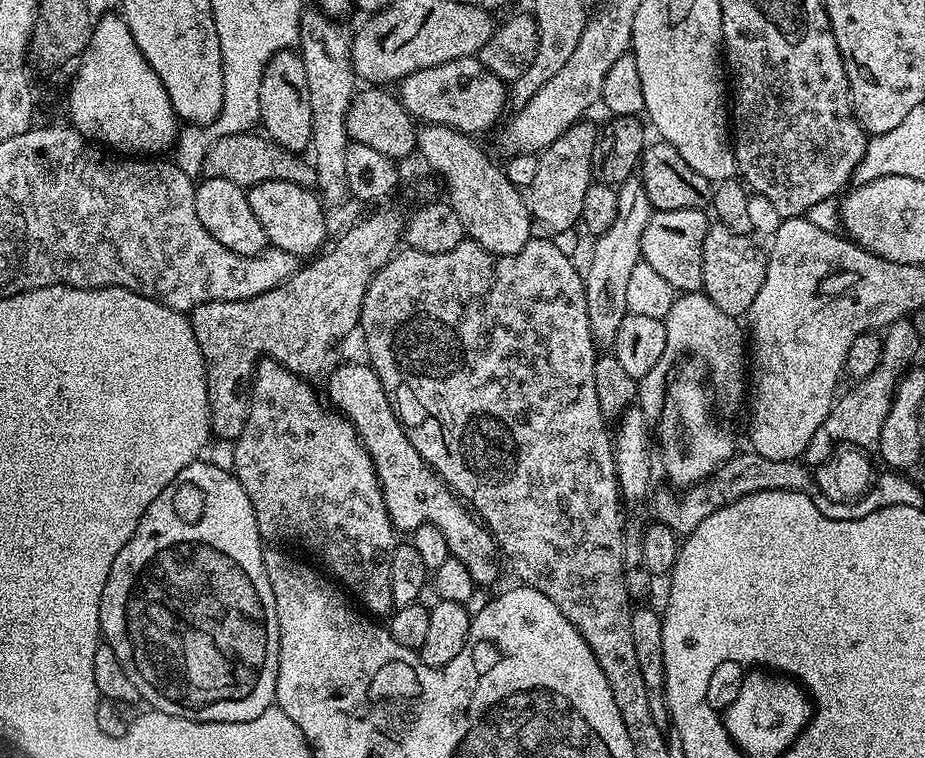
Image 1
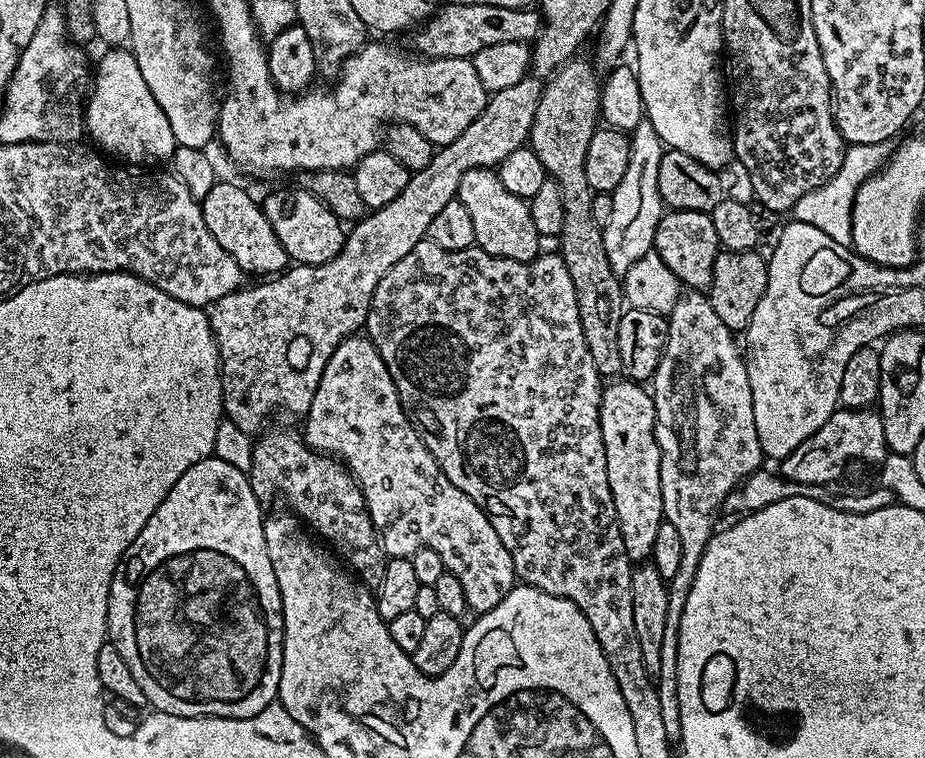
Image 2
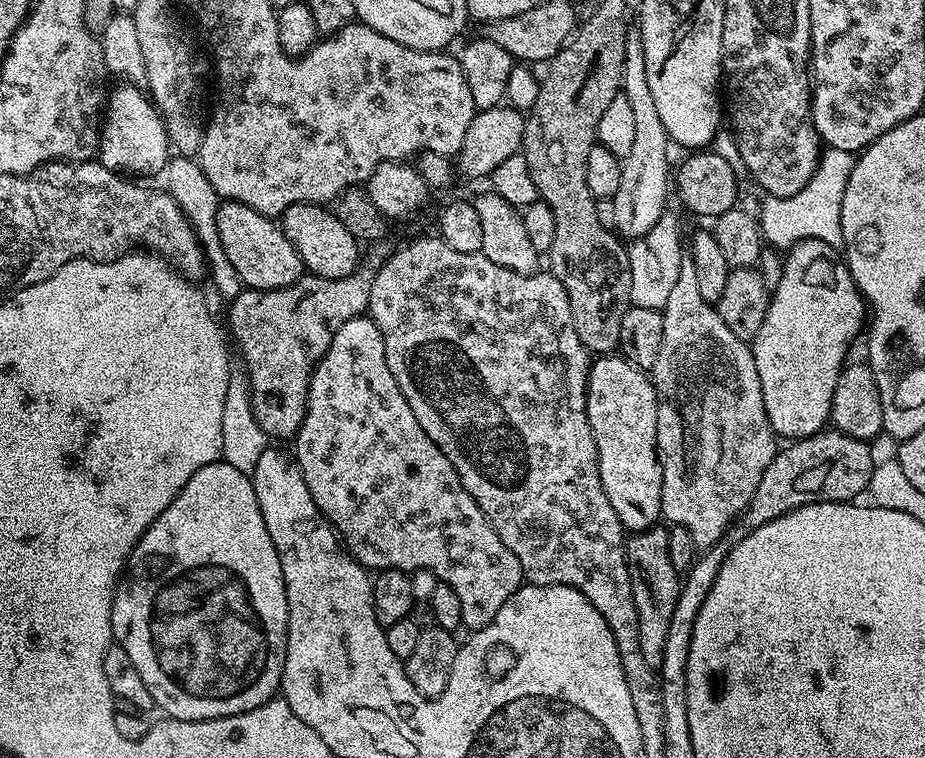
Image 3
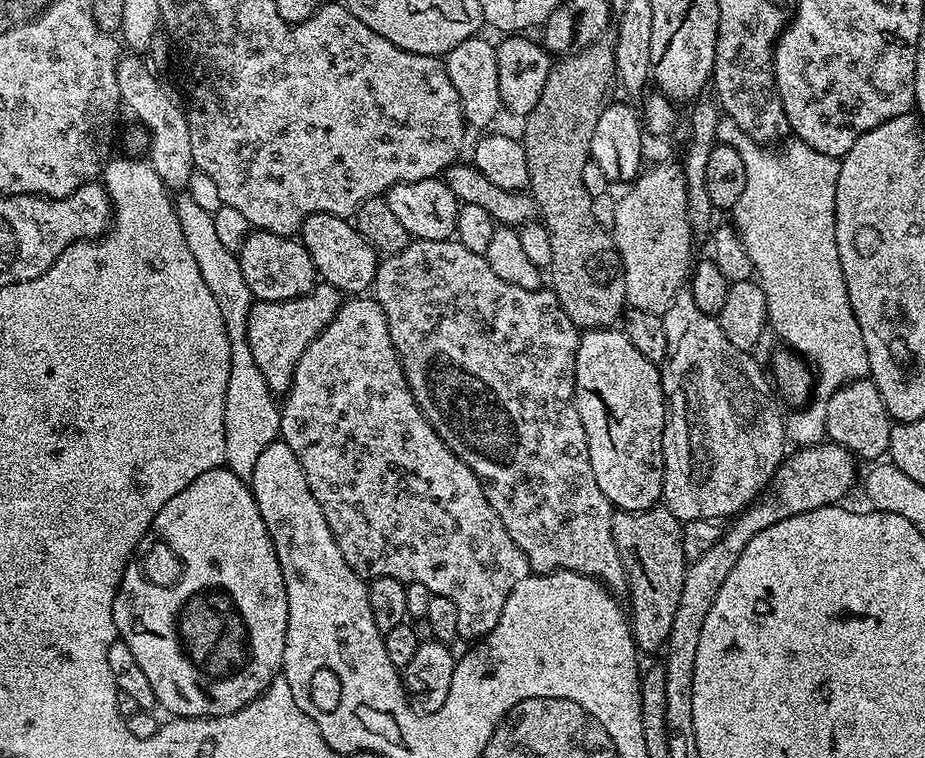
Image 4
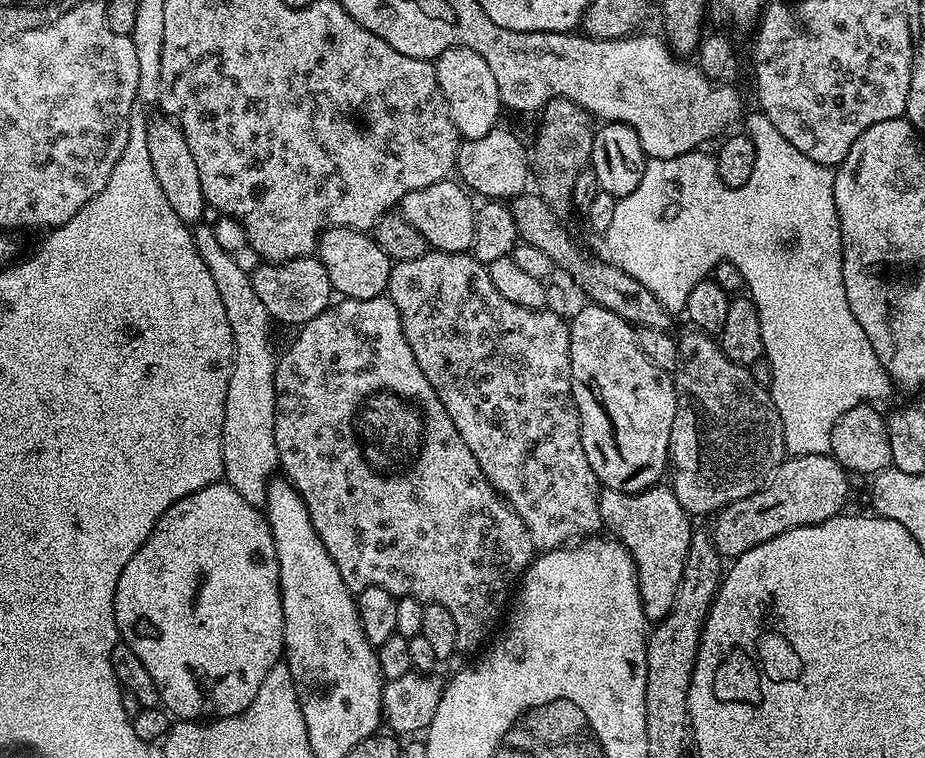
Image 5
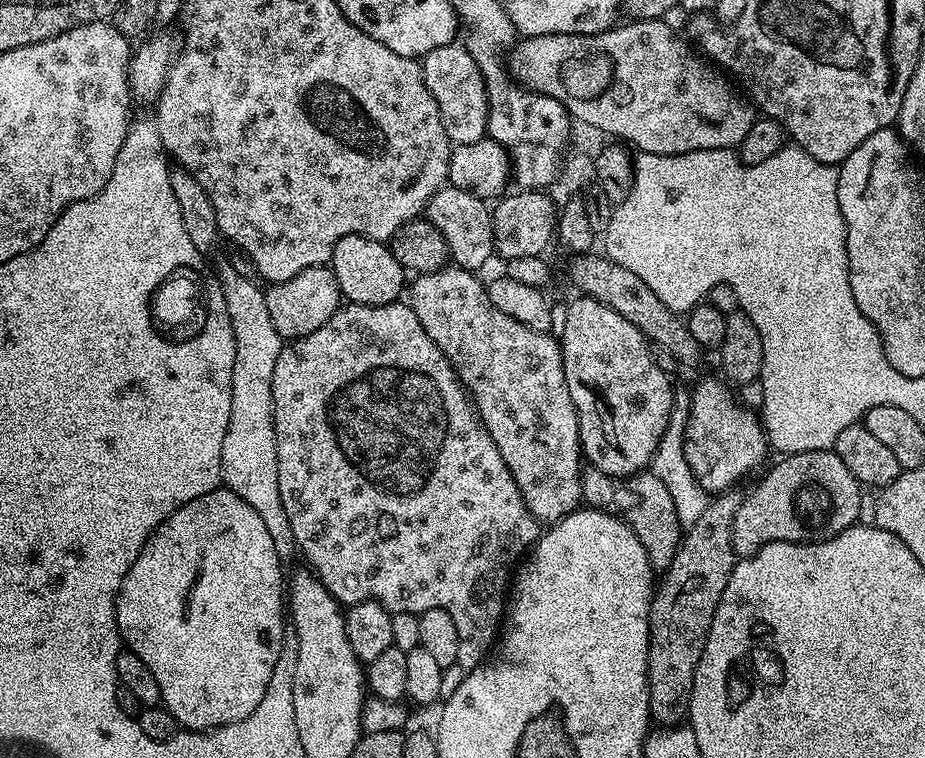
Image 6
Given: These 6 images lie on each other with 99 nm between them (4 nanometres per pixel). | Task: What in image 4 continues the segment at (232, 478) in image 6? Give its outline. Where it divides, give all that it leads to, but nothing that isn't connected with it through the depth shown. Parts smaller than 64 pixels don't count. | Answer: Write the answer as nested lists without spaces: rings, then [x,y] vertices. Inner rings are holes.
[[[180,194],[175,197],[176,213],[178,214],[178,226],[182,226],[182,238],[186,238],[186,247],[194,262],[198,262],[198,270],[206,281],[210,294],[214,294],[214,302],[218,302],[218,311],[222,313],[222,326],[226,326],[226,338],[230,338],[230,382],[226,382],[226,454],[224,464],[234,475],[244,481],[251,481],[254,474],[254,465],[258,463],[258,454],[270,446],[280,435],[280,409],[277,397],[266,386],[266,378],[262,378],[262,370],[258,370],[258,362],[254,362],[254,354],[250,354],[250,342],[248,341],[248,315],[254,303],[254,297],[250,286],[246,286],[246,277],[242,275],[242,266],[237,253],[232,252],[224,245],[220,237],[220,228],[216,220],[195,200],[192,196]]]

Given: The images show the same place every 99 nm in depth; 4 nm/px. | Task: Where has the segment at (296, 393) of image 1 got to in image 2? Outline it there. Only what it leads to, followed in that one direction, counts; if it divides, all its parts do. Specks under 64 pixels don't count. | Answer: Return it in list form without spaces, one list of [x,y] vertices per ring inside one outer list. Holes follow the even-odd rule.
[[[271,428],[259,437],[261,440],[257,439],[253,443],[252,469],[248,471],[248,481],[252,483],[254,494],[260,499],[261,505],[268,506],[271,500],[281,496],[289,504],[285,505],[363,583],[376,589],[384,573],[386,557],[378,543],[376,527],[368,516],[364,496],[356,479],[337,457],[315,452],[299,431]]]

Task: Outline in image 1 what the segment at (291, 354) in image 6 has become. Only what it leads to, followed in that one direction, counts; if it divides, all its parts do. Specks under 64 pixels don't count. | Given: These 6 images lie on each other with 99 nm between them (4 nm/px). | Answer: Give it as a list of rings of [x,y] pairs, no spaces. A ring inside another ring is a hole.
[[[361,362],[344,364],[334,369],[328,380],[328,396],[331,407],[352,423],[374,462],[392,527],[401,533],[410,534],[423,524],[434,525],[446,537],[450,555],[466,565],[466,570],[470,570],[470,578],[474,578],[477,586],[494,583],[500,576],[502,565],[496,539],[465,507],[460,497],[429,468],[418,450],[414,450],[372,365]]]

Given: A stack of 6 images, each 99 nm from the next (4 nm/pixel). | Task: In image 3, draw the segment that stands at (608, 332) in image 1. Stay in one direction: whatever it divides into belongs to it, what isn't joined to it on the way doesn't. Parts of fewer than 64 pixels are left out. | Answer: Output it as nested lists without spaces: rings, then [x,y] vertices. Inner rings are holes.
[[[636,26],[629,27],[626,34],[622,94],[630,102],[630,110],[634,113],[634,143],[630,145],[630,154],[622,158],[622,182],[612,201],[615,231],[625,241],[631,242],[646,235],[660,221],[666,212],[664,203],[668,200],[668,192],[670,196],[670,167],[666,162],[666,142],[669,138],[646,78],[646,54],[642,50],[642,34]]]

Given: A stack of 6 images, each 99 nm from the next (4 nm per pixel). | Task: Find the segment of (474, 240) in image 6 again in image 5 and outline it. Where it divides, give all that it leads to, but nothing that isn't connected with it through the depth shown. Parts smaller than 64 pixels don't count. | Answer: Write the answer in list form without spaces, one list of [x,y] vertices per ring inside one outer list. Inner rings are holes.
[[[455,179],[439,180],[422,190],[410,190],[400,199],[400,215],[422,234],[429,249],[438,252],[468,252],[474,242],[475,218],[477,209],[472,206],[473,197],[463,184]]]

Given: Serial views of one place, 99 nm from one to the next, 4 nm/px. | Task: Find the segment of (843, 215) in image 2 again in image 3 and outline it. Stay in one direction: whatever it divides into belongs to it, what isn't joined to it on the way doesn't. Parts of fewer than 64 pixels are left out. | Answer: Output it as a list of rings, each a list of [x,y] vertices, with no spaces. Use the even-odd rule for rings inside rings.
[[[825,147],[820,154],[816,173],[794,194],[788,198],[768,196],[765,204],[758,208],[761,233],[769,245],[781,250],[793,248],[800,240],[824,240],[830,246],[842,245],[840,233],[840,211],[842,194],[850,178],[854,163],[853,153],[837,148]]]

